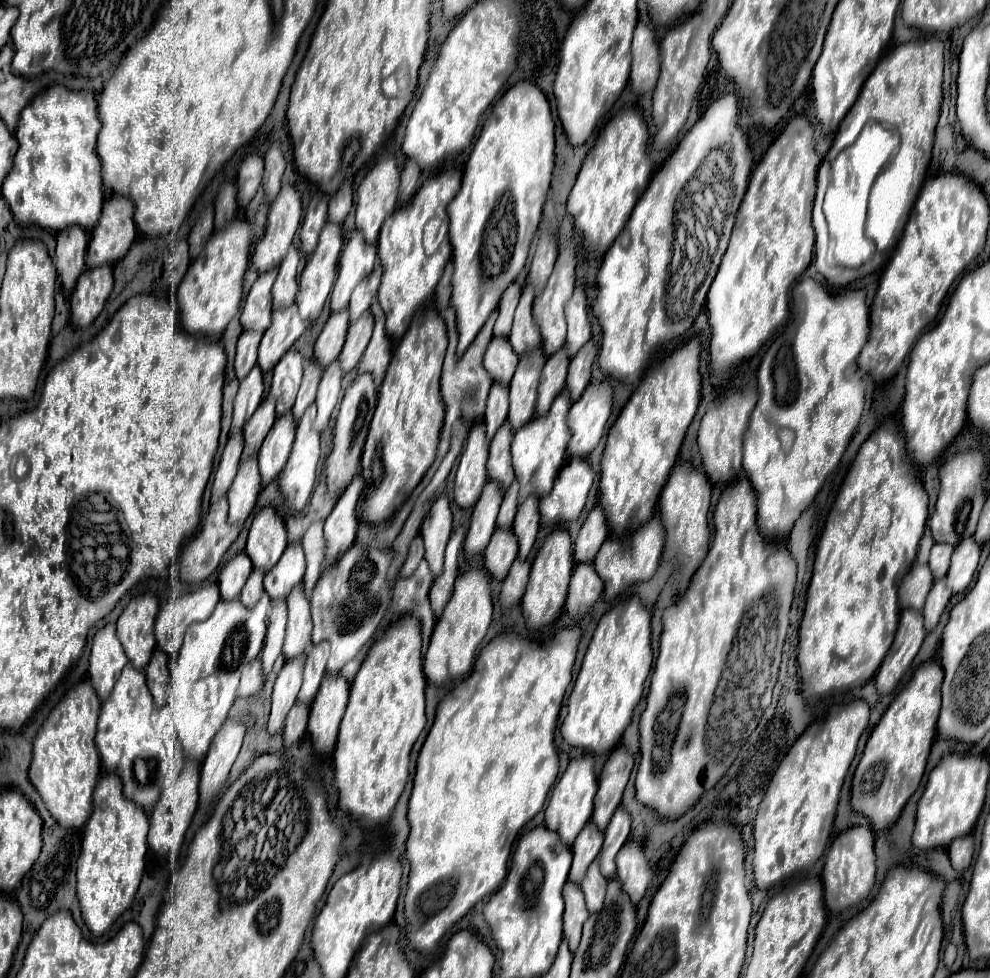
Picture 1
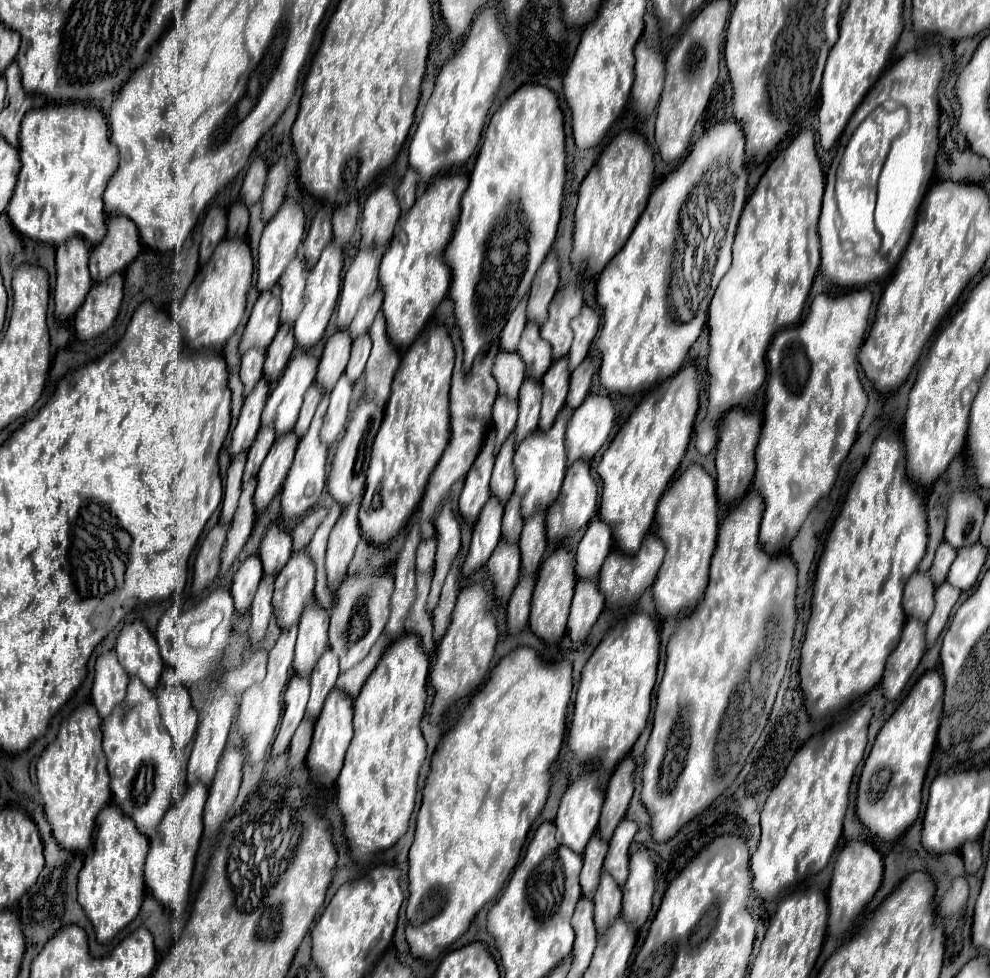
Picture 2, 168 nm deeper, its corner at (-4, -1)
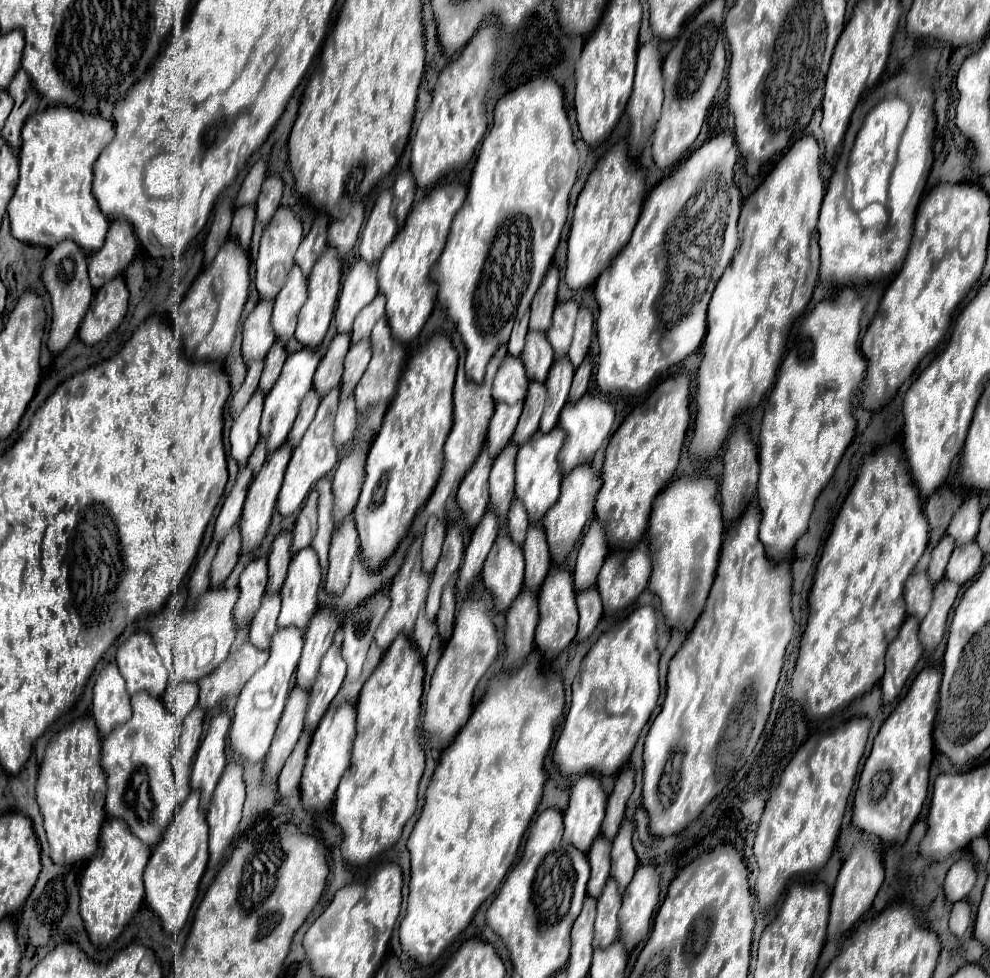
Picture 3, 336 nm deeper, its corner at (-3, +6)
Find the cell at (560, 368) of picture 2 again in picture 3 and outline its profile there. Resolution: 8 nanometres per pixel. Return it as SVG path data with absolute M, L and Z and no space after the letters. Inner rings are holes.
M557 359L549 371L549 377L545 381L547 385L547 405L545 405L545 415L541 417L541 433L551 431L557 421L559 421L559 413L563 409L563 405L567 403L567 395L569 395L569 387L573 381L575 369L569 363L569 359Z

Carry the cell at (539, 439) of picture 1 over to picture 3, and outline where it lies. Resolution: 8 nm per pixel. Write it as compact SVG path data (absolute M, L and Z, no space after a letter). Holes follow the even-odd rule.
M555 427L549 433L533 435L533 439L529 439L529 443L525 443L525 447L519 447L517 463L515 463L515 473L517 473L515 497L519 501L523 501L531 523L537 523L559 497L563 471L559 467L557 455L559 455L563 443L565 443L565 433L561 431L561 427Z

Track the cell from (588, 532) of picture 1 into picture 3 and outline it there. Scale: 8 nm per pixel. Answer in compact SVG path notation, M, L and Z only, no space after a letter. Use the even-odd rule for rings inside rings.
M597 519L591 523L589 531L583 537L583 543L577 553L575 565L575 589L585 591L595 585L599 569L607 555L607 541L605 541L605 527Z

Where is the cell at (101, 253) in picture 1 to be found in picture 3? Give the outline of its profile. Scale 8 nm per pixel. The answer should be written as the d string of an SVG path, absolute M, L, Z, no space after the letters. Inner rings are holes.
M113 221L105 247L89 257L89 279L93 289L103 287L117 275L123 275L137 251L137 237L125 221Z

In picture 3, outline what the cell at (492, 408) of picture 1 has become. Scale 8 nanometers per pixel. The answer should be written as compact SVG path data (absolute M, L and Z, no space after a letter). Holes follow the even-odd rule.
M497 403L495 413L491 417L489 433L487 433L487 451L493 455L493 459L501 453L501 449L511 441L511 435L517 427L517 419L521 415L523 405L507 405L507 403Z

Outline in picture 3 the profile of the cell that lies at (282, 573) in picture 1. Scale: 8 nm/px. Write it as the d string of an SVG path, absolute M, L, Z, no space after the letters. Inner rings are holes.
M313 547L301 549L289 565L285 585L281 589L281 615L279 627L307 629L317 611L317 589L321 583L321 567Z

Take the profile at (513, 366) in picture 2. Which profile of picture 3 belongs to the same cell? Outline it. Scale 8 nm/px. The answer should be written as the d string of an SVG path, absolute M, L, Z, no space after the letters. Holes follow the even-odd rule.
M507 355L495 375L493 381L493 399L505 403L521 403L527 395L527 377L521 359L513 359Z

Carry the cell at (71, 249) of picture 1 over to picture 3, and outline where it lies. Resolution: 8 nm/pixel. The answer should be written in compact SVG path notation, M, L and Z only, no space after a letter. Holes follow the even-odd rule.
M65 239L65 243L57 243L57 247L53 247L43 261L41 281L47 289L47 293L51 297L51 305L53 305L53 321L51 321L51 329L49 329L47 347L49 347L49 353L55 357L55 355L63 353L65 347L69 345L69 341L77 335L79 325L93 299L93 287L91 287L89 275L87 275L87 257L81 251L81 247L77 247L77 243L73 243L69 239Z

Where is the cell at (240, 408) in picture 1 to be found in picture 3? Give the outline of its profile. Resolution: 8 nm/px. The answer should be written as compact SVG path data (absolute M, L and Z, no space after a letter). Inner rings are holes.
M261 391L253 393L253 399L247 403L245 411L235 419L231 427L231 457L245 465L259 441L259 421L263 413L265 395Z

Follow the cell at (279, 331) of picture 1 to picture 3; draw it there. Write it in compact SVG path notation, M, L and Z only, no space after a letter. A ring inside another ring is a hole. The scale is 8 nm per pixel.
M281 341L273 343L269 355L265 357L265 369L263 369L263 375L261 375L261 381L259 381L259 389L261 389L265 395L271 391L271 387L273 387L275 381L279 379L285 359L287 359L285 345L283 345Z

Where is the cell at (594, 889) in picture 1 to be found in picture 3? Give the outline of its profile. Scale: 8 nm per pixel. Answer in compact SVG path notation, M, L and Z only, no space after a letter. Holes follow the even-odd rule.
M609 879L601 899L597 901L593 947L609 947L617 939L619 907L621 907L621 893L617 891L617 881Z

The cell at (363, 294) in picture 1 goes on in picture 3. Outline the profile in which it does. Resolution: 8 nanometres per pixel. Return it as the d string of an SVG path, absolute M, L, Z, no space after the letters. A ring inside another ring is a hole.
M379 293L377 299L373 299L373 303L369 303L355 319L355 325L353 325L353 343L359 343L361 339L367 339L371 335L371 329L373 325L385 315L385 297Z

